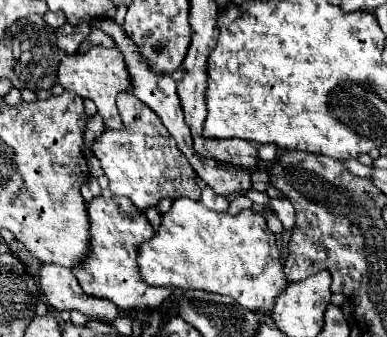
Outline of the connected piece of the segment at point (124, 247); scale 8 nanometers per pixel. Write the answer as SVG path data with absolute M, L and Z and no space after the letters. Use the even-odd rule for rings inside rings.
M96 196L86 204L88 220L90 220L90 242L86 258L72 270L78 284L88 296L106 298L118 306L120 312L128 312L132 308L156 310L162 306L166 296L174 294L172 288L156 288L142 280L136 264L138 246L152 238L154 228L142 210L134 208L134 204L120 196ZM120 234L126 234L120 238Z

